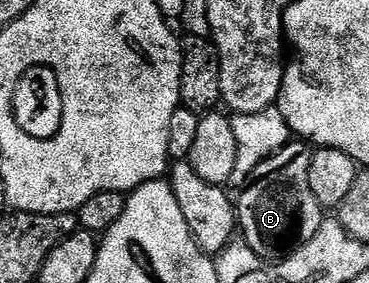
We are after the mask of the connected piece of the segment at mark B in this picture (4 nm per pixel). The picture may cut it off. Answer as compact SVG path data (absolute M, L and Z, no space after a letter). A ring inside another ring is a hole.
M289 141L281 151L259 164L244 183L242 191L246 191L237 195L241 237L263 263L283 262L304 248L304 244L316 236L324 220L322 206L316 196L312 196L312 184L308 184L308 168L313 155L314 150L305 141Z

